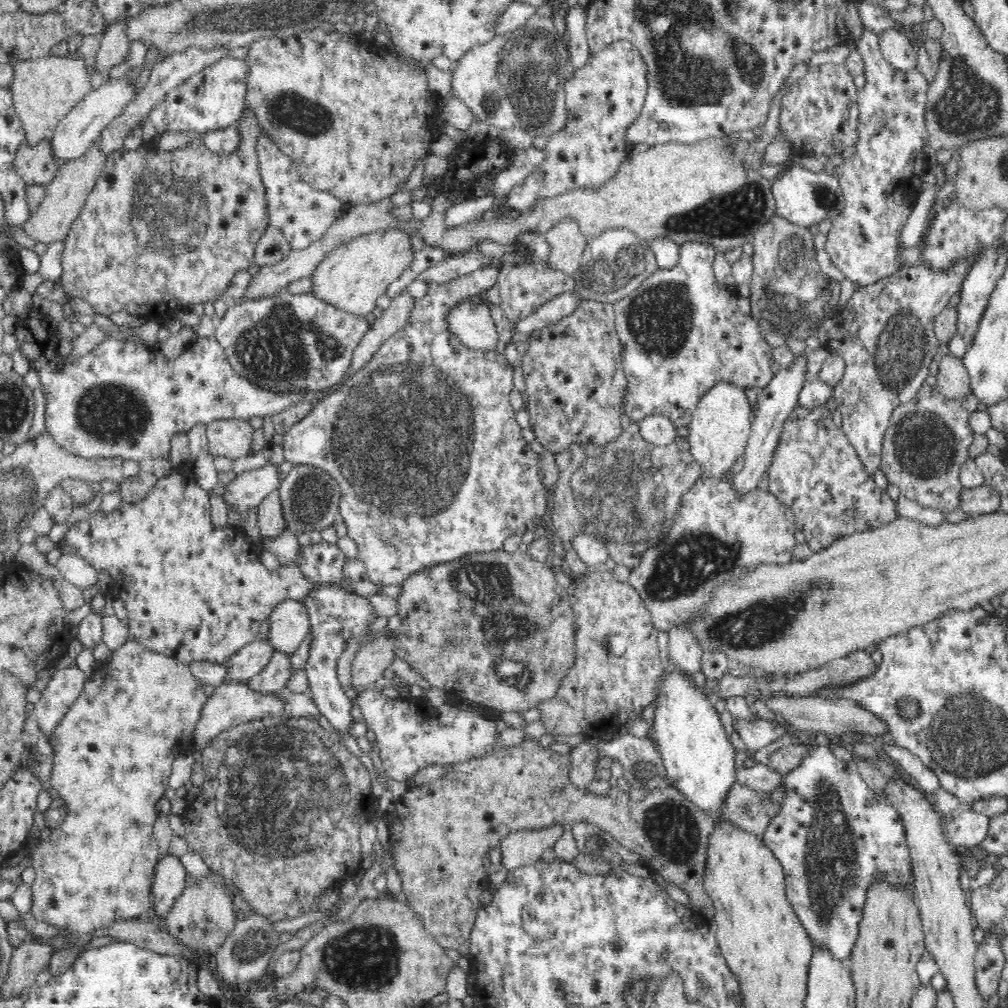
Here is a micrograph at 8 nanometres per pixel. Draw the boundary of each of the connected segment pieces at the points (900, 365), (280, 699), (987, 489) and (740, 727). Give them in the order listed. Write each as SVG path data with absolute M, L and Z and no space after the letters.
M919 261L909 267L900 266L875 283L855 289L846 306L831 317L823 331L828 352L838 354L845 364L842 378L832 389L834 402L842 413L841 429L872 476L880 467L884 434L891 417L899 407L916 396L916 391L929 374L928 366L938 353L940 344L932 330L933 320L942 309L947 308L950 298L957 294L965 270L967 262L960 262L951 274L934 273Z
M226 682L215 688L214 692L208 696L207 702L204 704L200 720L196 724L196 730L193 734L193 743L190 750L201 751L207 742L220 731L226 730L229 727L240 727L243 723L248 721L260 721L263 718L270 718L273 720L282 719L285 715L288 702L284 696L276 694L276 691L258 691L252 689L248 682Z
M990 483L974 488L962 487L959 494L960 510L974 517L997 511L1000 502L1000 494L992 489Z
M759 717L756 722L733 720L734 730L752 751L764 749L769 743L789 735L788 728L781 721L770 721Z

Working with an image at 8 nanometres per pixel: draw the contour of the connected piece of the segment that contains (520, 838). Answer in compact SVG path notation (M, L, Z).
M550 825L538 829L516 829L507 834L498 848L501 849L501 863L512 871L541 859L544 850L551 848L564 833L565 826Z

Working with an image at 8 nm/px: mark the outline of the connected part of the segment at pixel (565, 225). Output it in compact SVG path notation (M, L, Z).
M562 217L542 231L541 235L549 246L547 252L549 264L574 276L580 266L584 245L588 241L580 231L578 223L570 217Z

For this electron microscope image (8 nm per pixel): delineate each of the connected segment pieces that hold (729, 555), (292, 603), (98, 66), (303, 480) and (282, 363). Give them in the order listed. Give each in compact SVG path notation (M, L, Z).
M701 474L700 478L696 479L696 482L689 486L689 489L681 494L680 506L677 507L677 513L673 518L674 522L670 524L669 530L665 532L665 535L656 542L654 546L649 546L646 550L643 550L640 555L640 560L636 566L630 569L629 583L636 589L636 592L644 599L646 606L650 611L652 622L654 626L660 631L669 631L675 626L684 625L686 622L692 622L692 620L704 620L704 618L710 617L710 611L708 606L715 598L715 590L717 586L728 585L728 582L734 582L738 578L746 578L750 576L758 565L764 565L767 563L774 563L777 565L788 564L794 560L793 550L796 546L795 532L798 530L795 524L795 513L792 508L788 507L786 503L779 501L770 490L760 491L754 489L748 492L739 491L736 489L729 478L720 476L718 478Z
M284 599L270 616L268 639L274 650L293 654L309 633L311 622L308 607L300 599Z
M126 20L116 21L107 25L101 35L101 48L93 68L105 74L112 66L123 62L126 54L129 54L131 41L128 37L128 23Z
M306 464L295 465L286 474L277 488L281 502L281 515L284 521L284 532L297 535L298 531L306 533L321 532L336 522L336 516L340 513L340 498L342 487L326 470L318 466Z
M279 292L261 299L243 300L234 307L229 306L216 325L214 337L224 349L232 368L242 378L247 378L258 387L272 391L307 388L309 395L318 395L323 389L338 385L352 366L354 350L370 330L366 317L340 309L320 298L318 294L291 294Z

